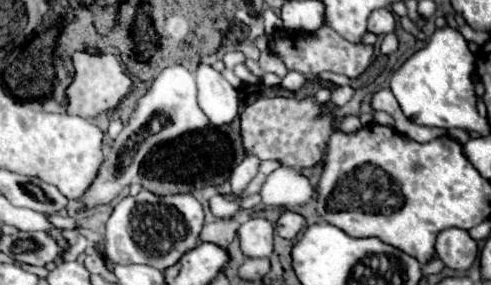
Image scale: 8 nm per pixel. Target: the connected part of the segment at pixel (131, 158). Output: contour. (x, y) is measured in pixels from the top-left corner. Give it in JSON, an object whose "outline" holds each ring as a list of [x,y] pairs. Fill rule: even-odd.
{"outline":[[[181,65],[163,69],[161,75],[155,79],[153,87],[149,89],[149,93],[139,99],[137,109],[131,115],[125,129],[115,137],[111,151],[105,155],[105,163],[101,165],[101,171],[99,171],[95,183],[83,195],[81,201],[87,207],[109,203],[123,187],[127,187],[139,175],[141,161],[145,159],[145,155],[151,151],[153,145],[175,139],[189,131],[205,129],[207,125],[209,125],[209,119],[197,105],[197,87],[195,87],[193,73],[189,73]]]}

